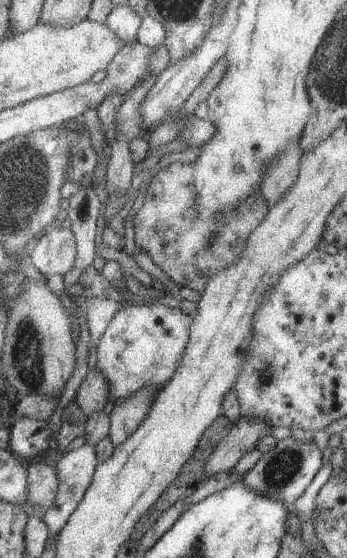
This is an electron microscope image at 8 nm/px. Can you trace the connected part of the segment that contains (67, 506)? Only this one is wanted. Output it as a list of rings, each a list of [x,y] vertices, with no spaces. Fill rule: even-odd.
[[[88,443],[78,449],[64,451],[57,460],[54,467],[59,489],[51,510],[46,511],[43,516],[49,528],[49,538],[59,534],[70,515],[76,510],[92,482],[98,465],[95,448]]]

